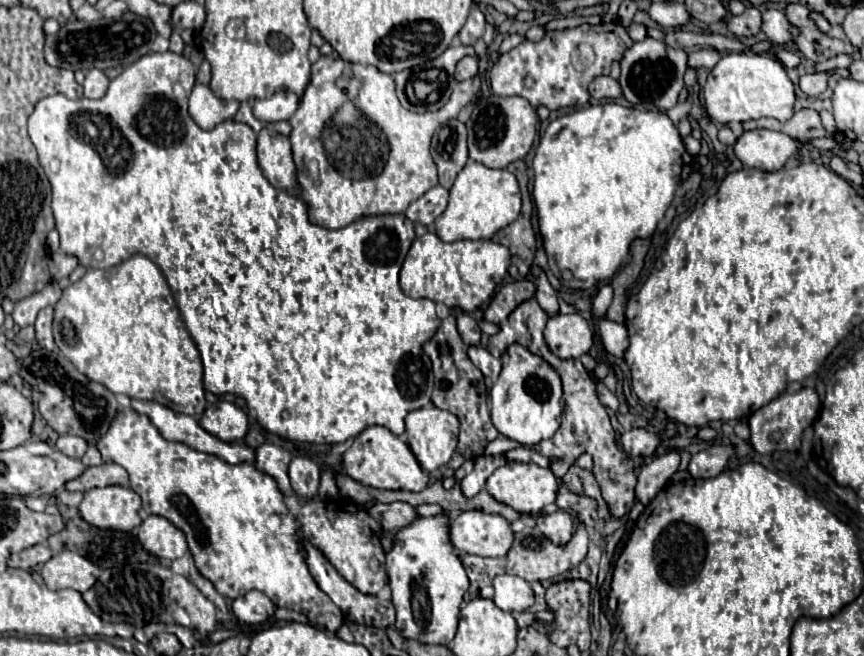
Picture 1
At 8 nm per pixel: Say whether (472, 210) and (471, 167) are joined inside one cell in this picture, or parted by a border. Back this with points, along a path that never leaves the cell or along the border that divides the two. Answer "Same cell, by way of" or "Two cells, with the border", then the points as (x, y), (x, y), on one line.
Same cell, by way of (471, 206), (485, 189)

